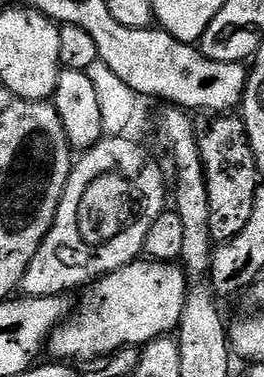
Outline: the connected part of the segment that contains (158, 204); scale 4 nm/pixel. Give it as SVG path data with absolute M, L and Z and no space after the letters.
M127 135L104 136L72 164L53 227L23 276L21 289L26 296L58 297L66 289L78 290L143 253L149 227L168 208L169 181L137 142L123 136Z

